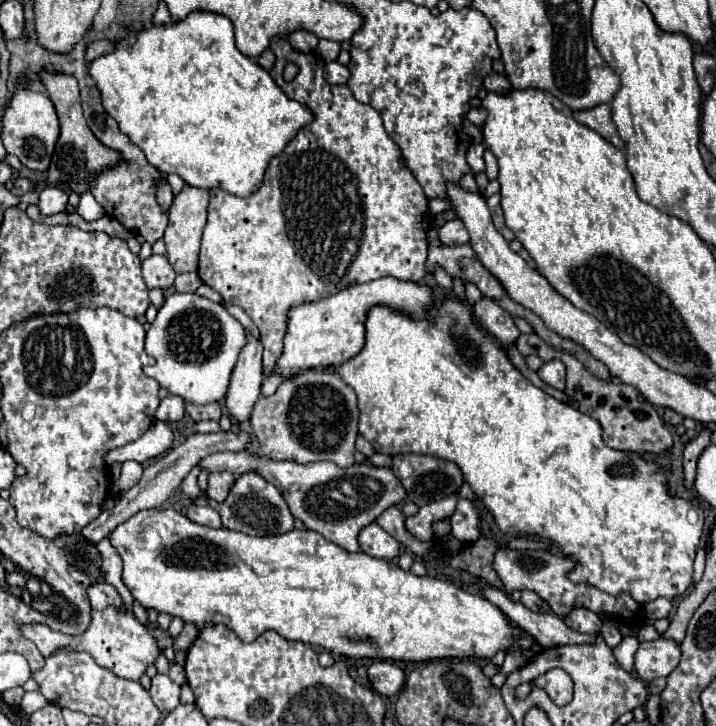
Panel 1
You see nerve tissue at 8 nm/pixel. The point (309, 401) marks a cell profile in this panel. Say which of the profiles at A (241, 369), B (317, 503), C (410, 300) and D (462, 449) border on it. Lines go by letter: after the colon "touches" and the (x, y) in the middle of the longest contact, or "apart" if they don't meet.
A: touches (252, 409)
B: touches (306, 463)
C: touches (276, 389)
D: touches (355, 395)

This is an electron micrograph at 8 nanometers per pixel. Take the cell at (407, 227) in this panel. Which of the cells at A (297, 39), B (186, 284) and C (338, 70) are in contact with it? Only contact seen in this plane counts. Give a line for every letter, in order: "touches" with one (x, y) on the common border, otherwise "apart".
A: touches (295, 49)
B: touches (199, 276)
C: touches (328, 81)

